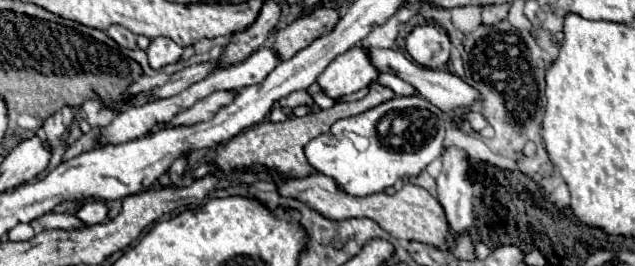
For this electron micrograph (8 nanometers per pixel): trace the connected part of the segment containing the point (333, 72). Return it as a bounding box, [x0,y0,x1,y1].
[317,46,379,98]

